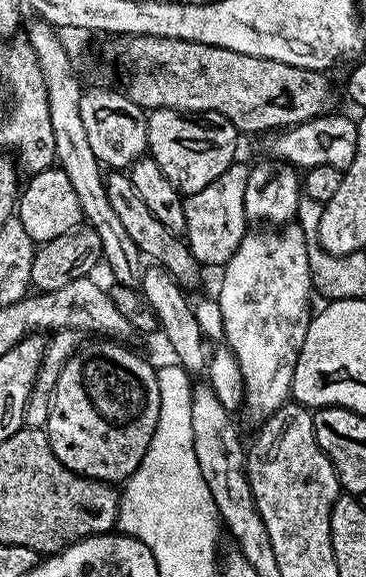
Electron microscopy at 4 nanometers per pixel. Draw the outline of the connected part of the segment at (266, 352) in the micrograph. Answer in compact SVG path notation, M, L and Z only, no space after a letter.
M286 224L280 228L261 228L258 234L246 233L245 239L235 248L231 260L226 262L221 274L221 291L215 294L215 301L223 312L224 343L233 353L243 372L245 385L244 409L256 420L270 418L280 406L290 401L292 380L296 361L307 336L311 311L309 294L314 293L313 277L307 260L307 244L301 227Z

